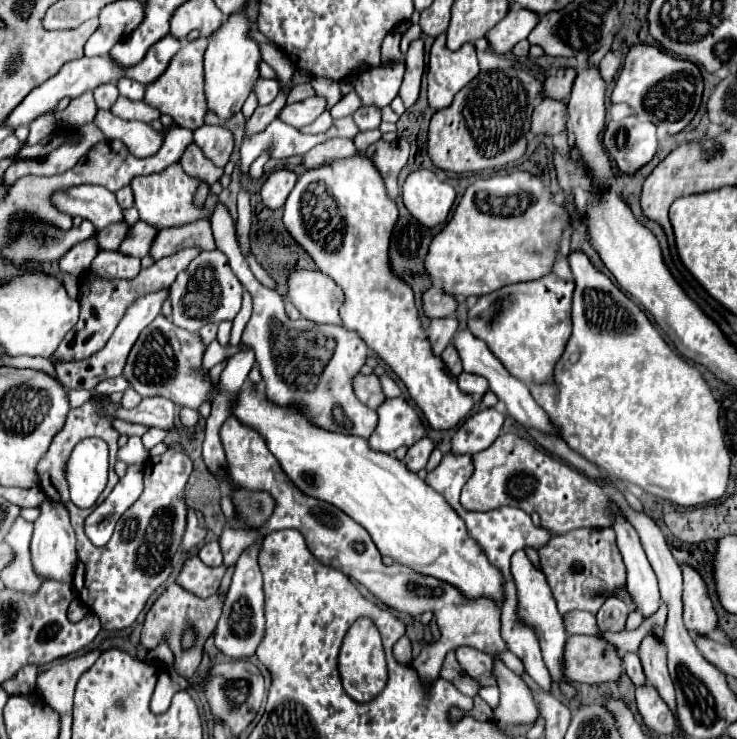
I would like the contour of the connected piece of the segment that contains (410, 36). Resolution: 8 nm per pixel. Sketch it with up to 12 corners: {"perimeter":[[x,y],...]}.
{"perimeter":[[418,23],[402,34],[400,49],[406,54],[410,43],[422,35]]}

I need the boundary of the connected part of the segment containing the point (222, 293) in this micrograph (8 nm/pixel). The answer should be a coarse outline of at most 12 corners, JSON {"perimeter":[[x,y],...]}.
{"perimeter":[[201,251],[169,287],[171,321],[197,333],[239,313],[223,251]]}

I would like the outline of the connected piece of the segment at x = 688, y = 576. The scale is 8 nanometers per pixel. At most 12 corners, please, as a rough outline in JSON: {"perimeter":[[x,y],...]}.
{"perimeter":[[683,571],[683,623],[691,633],[717,629],[705,579]]}

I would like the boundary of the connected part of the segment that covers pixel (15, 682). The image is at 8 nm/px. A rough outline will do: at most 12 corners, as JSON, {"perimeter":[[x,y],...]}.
{"perimeter":[[23,667],[1,687],[9,695],[33,693],[37,667]]}

